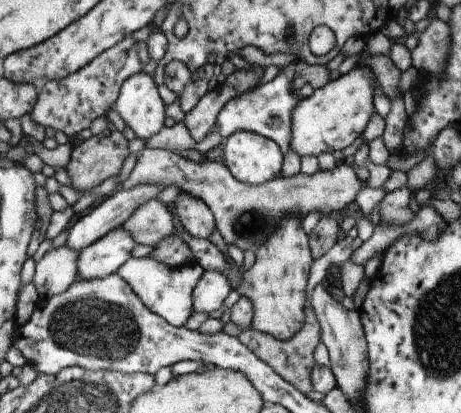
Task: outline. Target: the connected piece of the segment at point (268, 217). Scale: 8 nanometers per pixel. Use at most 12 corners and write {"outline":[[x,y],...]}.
{"outline":[[136,152],[118,188],[180,186],[222,240],[254,250],[284,216],[328,216],[366,182],[348,164],[248,186],[224,164]]}

